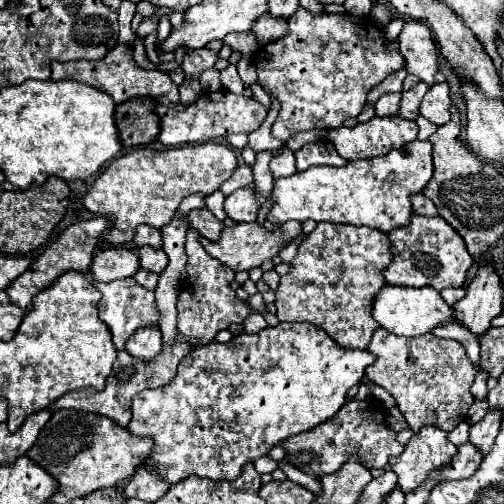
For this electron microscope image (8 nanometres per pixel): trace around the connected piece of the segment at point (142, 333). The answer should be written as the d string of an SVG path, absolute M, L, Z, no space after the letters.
M156 324L138 328L126 342L126 350L136 358L154 358L162 348L162 332Z

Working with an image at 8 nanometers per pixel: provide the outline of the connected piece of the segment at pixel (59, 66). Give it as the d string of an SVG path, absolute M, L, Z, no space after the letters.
M116 44L116 48L112 48L112 52L108 52L108 56L100 58L100 60L68 60L68 62L52 62L52 80L64 80L64 78L72 78L72 80L82 80L84 84L96 86L104 92L108 92L116 104L126 102L128 98L134 96L166 96L170 102L178 104L180 102L180 94L178 94L178 86L170 80L170 76L162 70L142 70L138 68L136 60L132 58L132 48L128 44Z

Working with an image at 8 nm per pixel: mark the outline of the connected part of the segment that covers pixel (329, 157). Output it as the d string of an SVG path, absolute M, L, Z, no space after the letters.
M320 140L314 144L306 144L296 152L296 170L308 170L312 166L346 166L348 160L344 160L340 154L336 154L336 148L328 140Z

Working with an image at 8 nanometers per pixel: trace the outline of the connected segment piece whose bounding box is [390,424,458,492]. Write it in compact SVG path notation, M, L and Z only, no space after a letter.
M428 424L408 440L400 456L390 458L390 468L396 472L398 486L404 492L416 490L426 480L426 472L444 466L458 452L446 436L444 430Z

